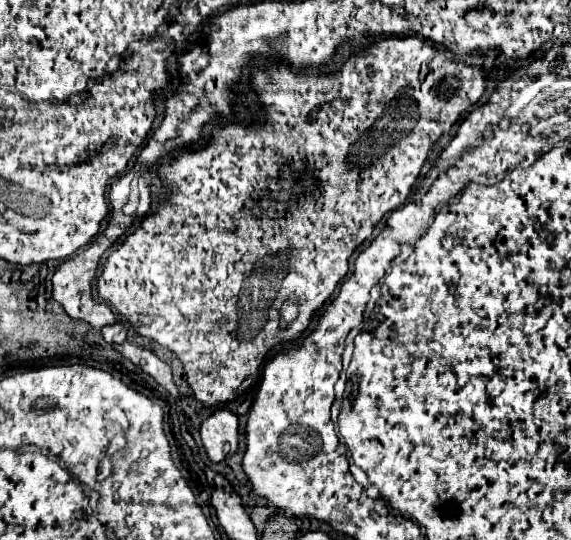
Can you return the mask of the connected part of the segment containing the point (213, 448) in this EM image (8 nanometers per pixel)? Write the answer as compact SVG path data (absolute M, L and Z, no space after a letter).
M217 408L201 422L201 442L211 462L221 462L237 450L239 420L227 408Z

